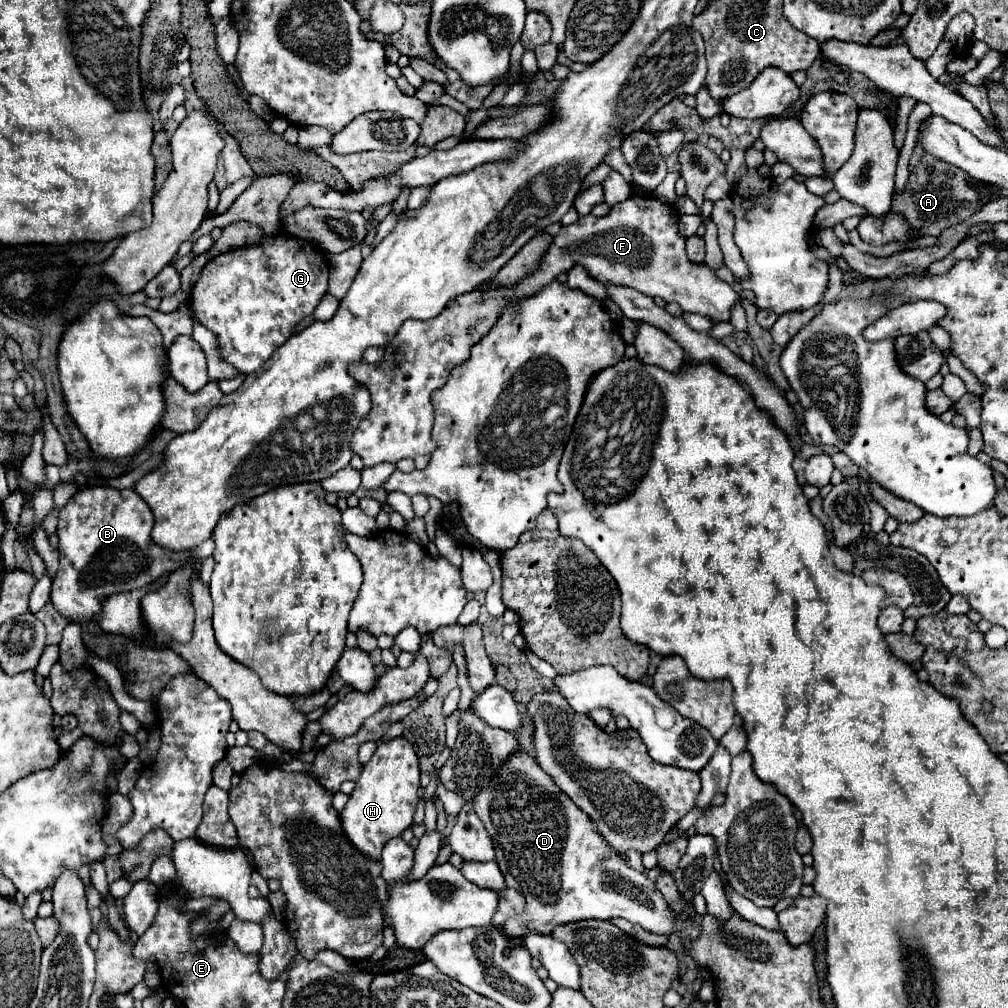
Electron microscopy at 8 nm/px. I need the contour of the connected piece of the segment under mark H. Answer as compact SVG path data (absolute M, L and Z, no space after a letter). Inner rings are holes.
M403 736L379 742L373 758L361 768L355 790L341 812L341 824L351 844L363 854L379 860L391 836L401 836L401 832L413 824L419 792L419 762L413 744Z

